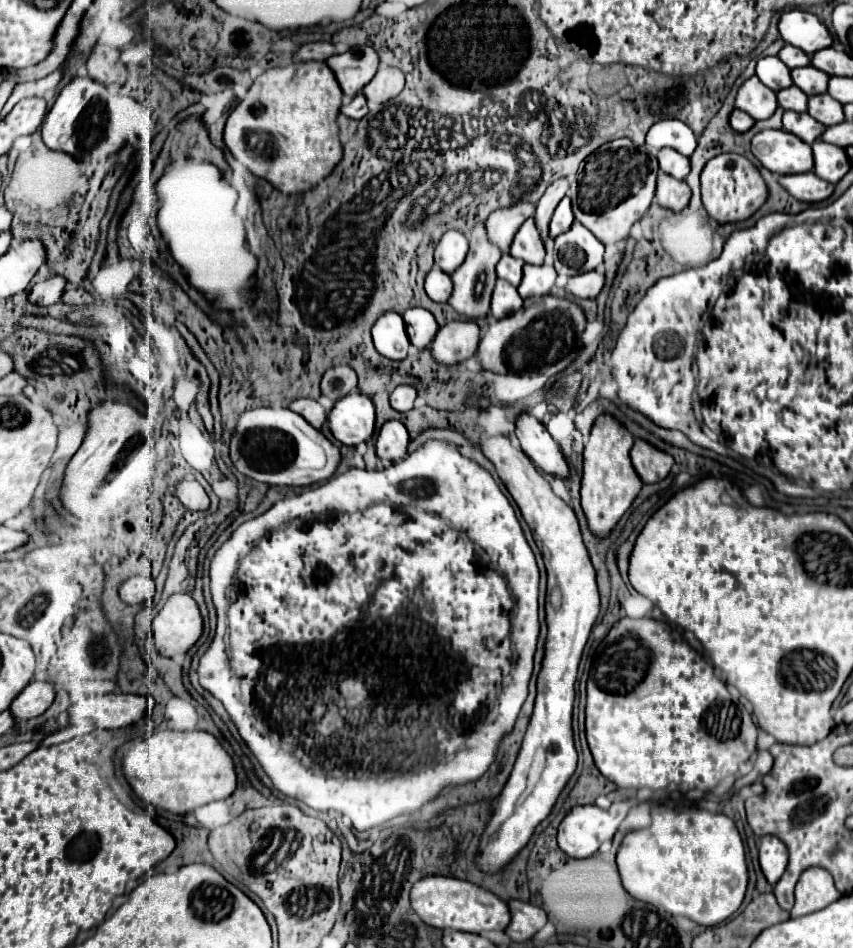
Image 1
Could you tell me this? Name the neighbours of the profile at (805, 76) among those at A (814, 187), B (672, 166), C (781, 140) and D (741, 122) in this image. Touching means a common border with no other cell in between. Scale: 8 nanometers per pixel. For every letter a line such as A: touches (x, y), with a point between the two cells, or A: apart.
A: apart
B: apart
C: apart
D: apart

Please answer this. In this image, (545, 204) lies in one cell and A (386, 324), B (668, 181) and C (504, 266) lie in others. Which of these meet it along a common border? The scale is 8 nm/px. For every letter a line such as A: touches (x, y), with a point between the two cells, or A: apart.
A: apart
B: apart
C: apart

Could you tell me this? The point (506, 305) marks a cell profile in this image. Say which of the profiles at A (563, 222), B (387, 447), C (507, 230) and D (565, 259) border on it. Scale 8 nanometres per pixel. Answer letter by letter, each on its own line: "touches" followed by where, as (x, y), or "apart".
A: apart
B: apart
C: apart
D: apart

